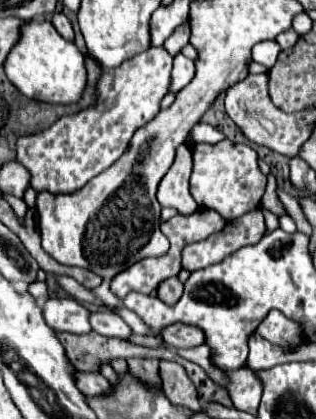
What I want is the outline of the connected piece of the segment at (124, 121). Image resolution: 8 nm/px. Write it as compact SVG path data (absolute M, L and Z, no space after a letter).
M149 47L145 53L139 53L137 57L125 61L115 69L107 69L101 75L97 85L95 107L79 111L77 115L71 117L61 117L53 127L41 133L19 137L17 159L31 173L31 187L35 191L49 191L49 193L73 193L73 189L81 189L91 177L111 167L127 149L135 129L139 129L159 113L161 99L169 93L171 69L173 69L173 57L163 47Z

